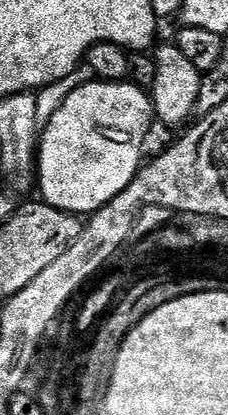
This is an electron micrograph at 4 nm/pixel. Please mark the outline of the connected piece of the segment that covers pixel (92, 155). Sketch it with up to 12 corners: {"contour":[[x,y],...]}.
{"contour":[[124,81],[71,91],[39,137],[45,204],[92,215],[155,125]]}

